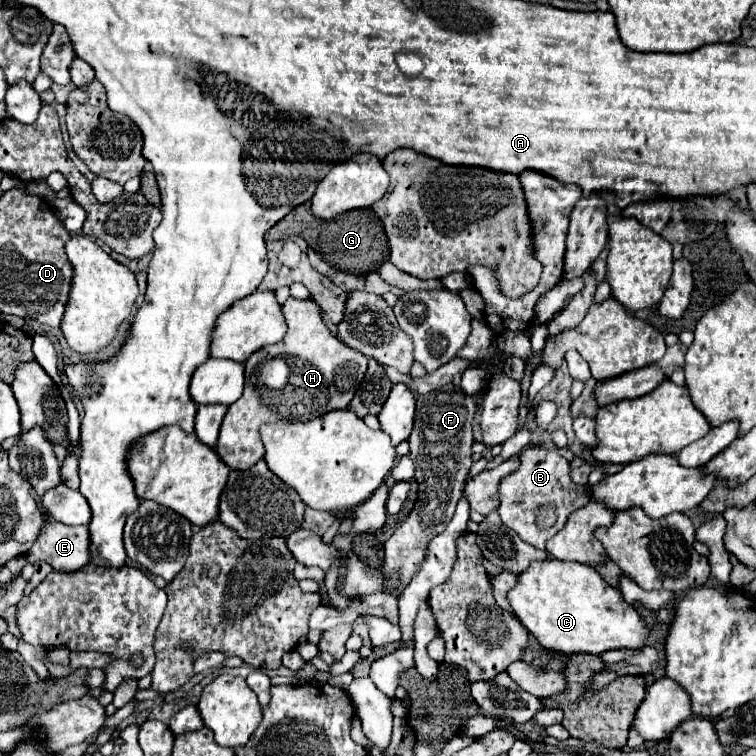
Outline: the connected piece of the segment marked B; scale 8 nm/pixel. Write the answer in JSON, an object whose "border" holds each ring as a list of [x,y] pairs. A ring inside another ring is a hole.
{"border":[[[527,450],[519,456],[517,472],[511,472],[499,484],[497,512],[503,520],[503,524],[509,526],[511,530],[515,530],[521,540],[525,540],[527,544],[531,544],[539,550],[545,550],[545,542],[563,528],[567,516],[573,510],[579,510],[581,506],[585,506],[589,500],[591,500],[591,490],[587,486],[577,486],[571,482],[569,460],[565,456],[559,456],[557,452],[549,452],[549,450],[539,450],[539,452]],[[543,504],[553,504],[557,510],[557,522],[551,528],[541,528],[535,520],[535,512]]]}

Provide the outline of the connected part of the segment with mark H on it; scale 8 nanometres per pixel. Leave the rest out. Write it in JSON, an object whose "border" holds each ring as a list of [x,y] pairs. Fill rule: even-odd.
{"border":[[[287,298],[283,314],[289,326],[285,338],[249,356],[245,362],[243,396],[229,406],[221,424],[217,454],[233,470],[251,468],[263,458],[263,444],[259,438],[259,428],[263,424],[275,424],[279,420],[309,422],[331,410],[347,408],[355,396],[355,384],[367,370],[367,358],[331,334],[315,300]],[[341,376],[353,378],[355,382],[341,388]]]}

